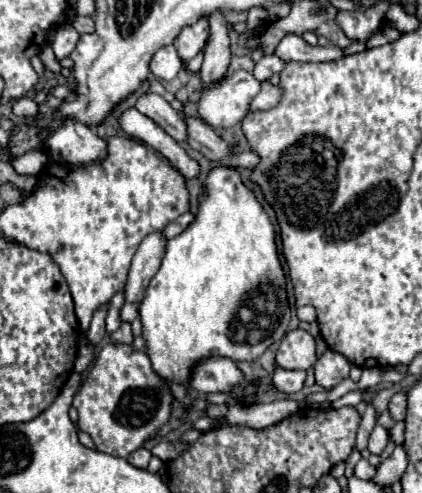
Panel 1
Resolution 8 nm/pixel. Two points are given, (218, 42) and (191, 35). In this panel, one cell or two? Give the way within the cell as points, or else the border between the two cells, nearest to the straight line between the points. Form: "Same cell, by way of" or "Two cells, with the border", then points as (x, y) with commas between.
Two cells, with the border (204, 49), (210, 37), (209, 17)

